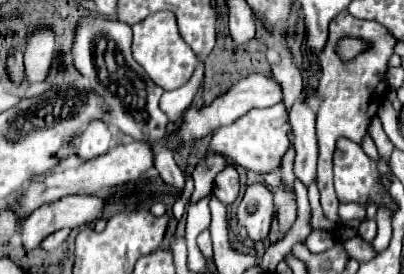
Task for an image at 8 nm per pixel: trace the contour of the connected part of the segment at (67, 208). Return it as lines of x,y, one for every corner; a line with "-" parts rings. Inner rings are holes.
65,196
43,208
37,208
19,224
21,240
27,252
37,248
43,238
61,228
79,228
99,218
103,200
99,196

